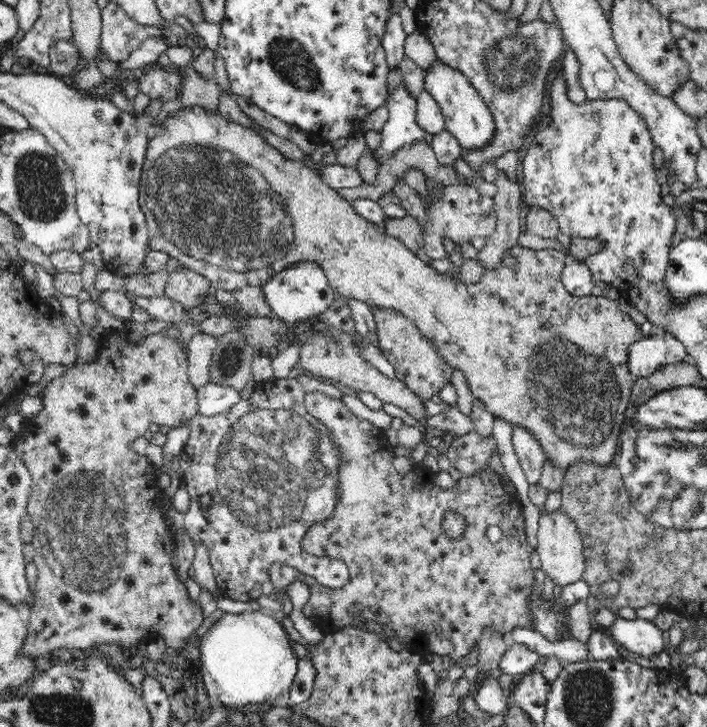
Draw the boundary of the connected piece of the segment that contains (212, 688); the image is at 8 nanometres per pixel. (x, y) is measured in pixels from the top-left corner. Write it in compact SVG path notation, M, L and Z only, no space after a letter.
M245 611L241 614L224 613L223 617L204 633L199 650L200 658L196 663L196 669L202 676L204 689L210 702L220 700L223 705L230 708L258 704L266 700L274 702L282 692L290 690L296 678L298 658L292 650L292 642L286 630L272 614L264 614L260 611Z

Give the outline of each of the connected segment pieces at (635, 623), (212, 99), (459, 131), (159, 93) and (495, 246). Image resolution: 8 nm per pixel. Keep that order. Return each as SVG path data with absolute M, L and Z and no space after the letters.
M617 617L609 628L616 643L638 656L652 658L664 650L663 632L652 621Z
M190 65L183 69L185 74L184 96L181 96L182 109L201 106L216 112L222 89L215 78L202 78Z
M436 60L436 64L425 71L424 89L440 105L445 118L445 130L456 137L462 150L480 151L495 138L496 123L491 109L484 103L479 89L472 86L461 72Z
M146 70L140 78L139 92L146 94L151 102L167 103L178 98L178 90L182 90L182 76L180 72L172 70Z
M504 171L495 180L497 192L493 197L497 224L494 234L486 238L486 245L478 252L478 260L486 270L502 265L504 252L518 246L520 236L520 202L524 197L520 178L512 181Z

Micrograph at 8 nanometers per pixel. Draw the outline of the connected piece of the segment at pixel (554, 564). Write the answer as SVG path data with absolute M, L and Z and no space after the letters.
M541 508L541 514L538 532L536 532L537 546L535 548L542 563L541 569L548 574L548 578L556 586L579 581L585 563L583 561L583 544L577 524L561 508L553 512L546 512L544 508Z

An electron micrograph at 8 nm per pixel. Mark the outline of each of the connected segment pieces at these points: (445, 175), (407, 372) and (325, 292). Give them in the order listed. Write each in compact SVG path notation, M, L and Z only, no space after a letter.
M415 141L412 145L402 147L395 153L392 153L386 162L378 165L376 182L374 184L362 183L362 186L354 188L339 188L337 192L346 201L352 202L355 199L364 198L377 201L380 196L384 196L387 192L391 192L394 186L401 179L403 173L409 168L417 168L422 171L428 179L432 179L439 184L448 185L466 185L464 176L458 176L453 166L444 166L438 162L435 152L429 141Z
M384 308L376 312L374 319L382 354L394 367L398 379L422 401L431 400L434 394L440 393L444 386L451 383L453 368L435 354L433 344L422 336L420 329L412 321L401 313Z
M311 262L292 265L278 273L277 276L270 277L262 288L266 303L272 309L273 316L284 320L285 323L292 324L306 325L311 317L328 310L337 297L333 289L329 288L327 277L322 268Z

